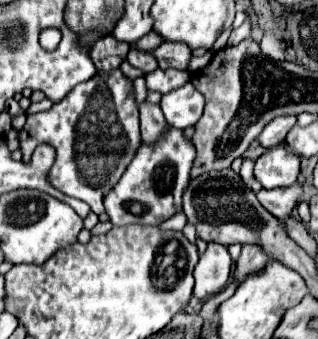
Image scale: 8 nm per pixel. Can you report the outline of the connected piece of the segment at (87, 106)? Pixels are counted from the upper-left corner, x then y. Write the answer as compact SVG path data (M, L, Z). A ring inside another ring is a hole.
M114 70L110 74L96 74L92 80L78 84L64 100L54 104L48 112L28 114L24 128L18 132L18 142L20 142L24 162L30 160L38 144L54 146L56 162L50 170L50 184L68 196L84 200L92 208L94 214L102 214L104 196L118 184L118 180L122 178L122 174L134 160L136 150L142 144L138 106L132 96L132 82L128 82L128 78L124 78L120 70Z

